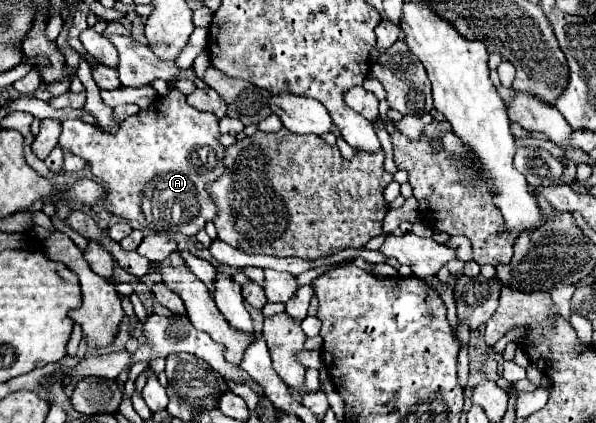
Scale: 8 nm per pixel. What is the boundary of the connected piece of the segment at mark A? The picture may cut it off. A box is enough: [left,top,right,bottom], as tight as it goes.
[59,78,223,236]

